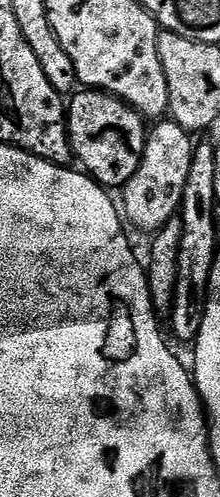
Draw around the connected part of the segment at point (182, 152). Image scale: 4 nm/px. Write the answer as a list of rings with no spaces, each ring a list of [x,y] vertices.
[[[158,121],[149,128],[140,169],[132,173],[120,191],[120,203],[131,228],[139,227],[142,231],[153,233],[179,214],[184,185],[188,182],[188,169],[192,169],[196,150],[196,143],[190,139],[193,139],[191,132],[173,121]]]

